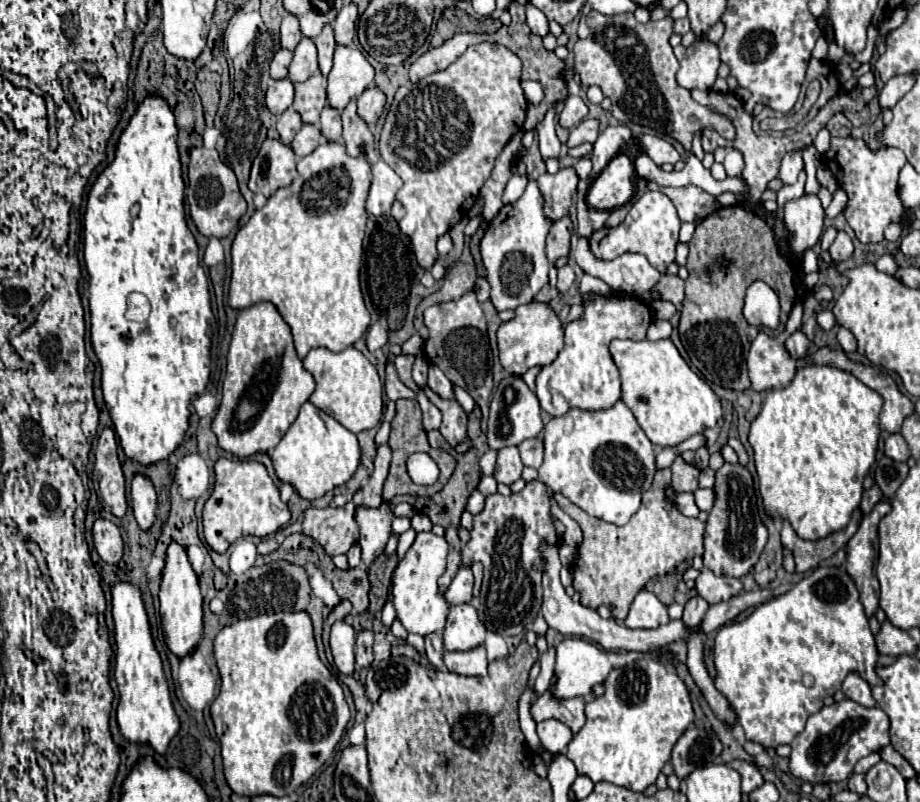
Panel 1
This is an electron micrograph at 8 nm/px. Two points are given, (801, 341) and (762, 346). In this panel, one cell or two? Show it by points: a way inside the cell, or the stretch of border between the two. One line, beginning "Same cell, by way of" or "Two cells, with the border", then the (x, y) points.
Two cells, with the border (800, 329), (797, 332), (794, 332), (786, 340), (785, 347), (788, 351), (788, 354), (790, 354), (790, 358), (793, 358), (794, 360), (805, 358)

